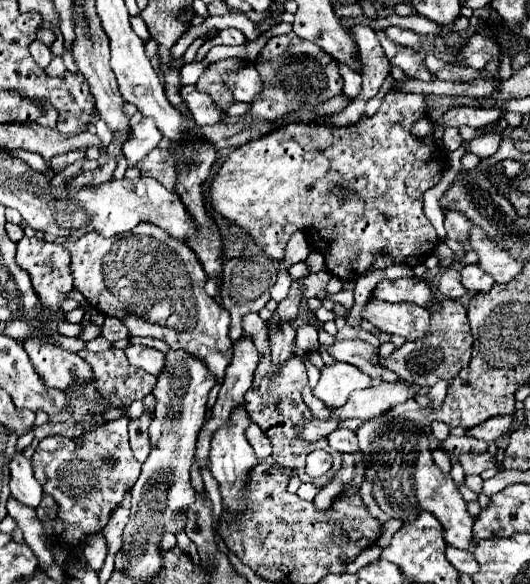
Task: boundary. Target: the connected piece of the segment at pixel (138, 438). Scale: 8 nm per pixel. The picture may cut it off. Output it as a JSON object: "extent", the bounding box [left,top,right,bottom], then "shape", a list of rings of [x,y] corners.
{"extent":[129,413,151,461],"shape":[[[143,413],[141,419],[131,421],[129,423],[129,441],[131,441],[131,449],[135,453],[137,461],[145,461],[151,447],[149,447],[149,435],[147,435],[147,427],[151,423],[151,417],[147,413]]]}

